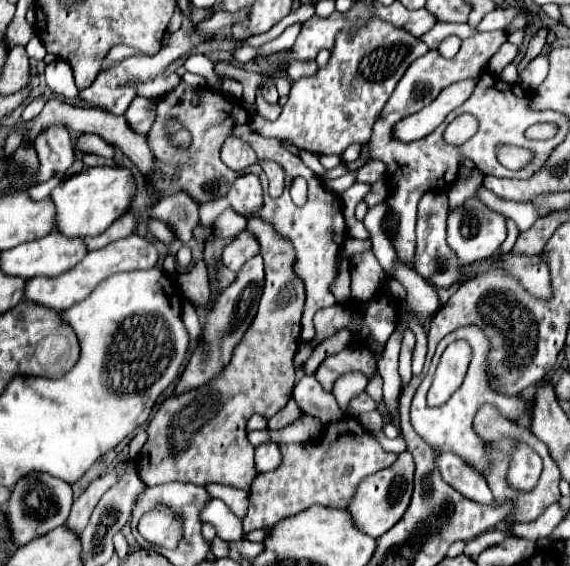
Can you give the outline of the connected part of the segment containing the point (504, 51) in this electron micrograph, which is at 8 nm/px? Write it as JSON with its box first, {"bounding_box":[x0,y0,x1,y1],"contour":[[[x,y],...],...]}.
{"bounding_box":[490,41,518,75],"contour":[[[506,41],[506,43],[494,53],[494,57],[492,57],[492,61],[490,61],[490,67],[492,67],[490,71],[492,71],[494,75],[500,75],[502,67],[508,65],[508,63],[512,63],[516,55],[518,55],[518,47],[514,47],[512,43]]]}

